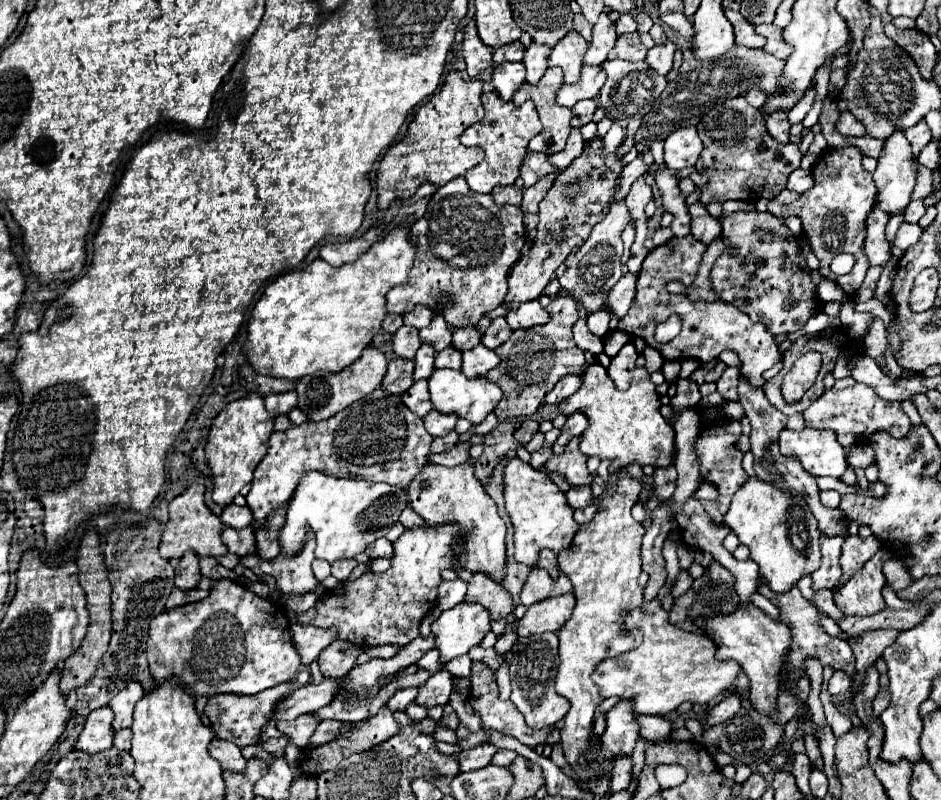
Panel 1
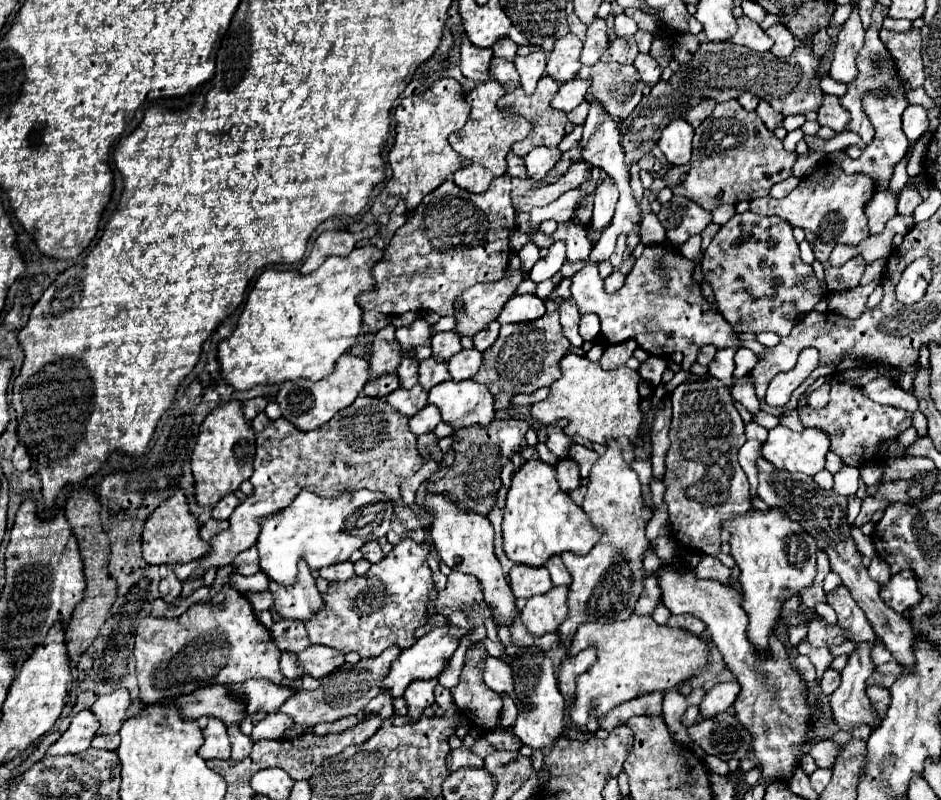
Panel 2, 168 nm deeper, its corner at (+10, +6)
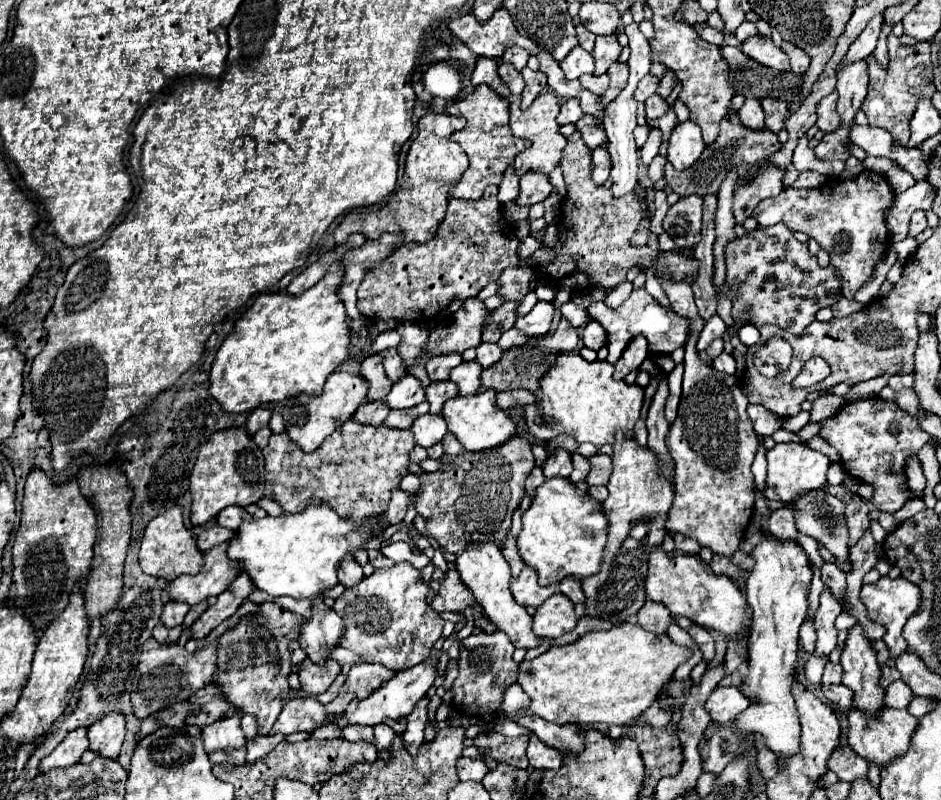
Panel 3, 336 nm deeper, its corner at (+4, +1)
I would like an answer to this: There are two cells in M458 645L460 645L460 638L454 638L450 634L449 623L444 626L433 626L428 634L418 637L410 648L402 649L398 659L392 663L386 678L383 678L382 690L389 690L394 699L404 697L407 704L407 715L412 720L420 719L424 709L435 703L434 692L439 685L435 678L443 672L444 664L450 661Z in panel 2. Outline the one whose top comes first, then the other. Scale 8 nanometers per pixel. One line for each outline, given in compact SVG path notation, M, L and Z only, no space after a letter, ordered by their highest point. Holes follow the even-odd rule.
M450 624L444 626L433 626L428 634L418 637L415 644L410 648L402 649L398 659L392 663L391 670L383 678L382 690L389 690L390 695L395 698L403 697L406 688L413 681L435 680L442 673L444 664L450 661L450 657L460 645L460 638L454 638L450 634Z
M435 680L429 681L413 681L405 690L403 695L407 704L408 716L412 720L420 719L422 712L428 706L435 703L435 689L439 682Z

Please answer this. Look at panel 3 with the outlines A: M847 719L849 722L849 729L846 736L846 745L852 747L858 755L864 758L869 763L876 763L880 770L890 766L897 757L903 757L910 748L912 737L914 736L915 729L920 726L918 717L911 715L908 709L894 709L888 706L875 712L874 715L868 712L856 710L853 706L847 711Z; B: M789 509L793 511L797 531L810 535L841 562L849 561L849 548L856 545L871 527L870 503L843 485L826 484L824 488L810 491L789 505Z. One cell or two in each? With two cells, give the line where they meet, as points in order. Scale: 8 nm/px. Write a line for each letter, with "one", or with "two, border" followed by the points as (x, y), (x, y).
A: one
B: two, border (823, 490), (838, 498), (844, 505), (843, 518), (848, 533), (848, 548)

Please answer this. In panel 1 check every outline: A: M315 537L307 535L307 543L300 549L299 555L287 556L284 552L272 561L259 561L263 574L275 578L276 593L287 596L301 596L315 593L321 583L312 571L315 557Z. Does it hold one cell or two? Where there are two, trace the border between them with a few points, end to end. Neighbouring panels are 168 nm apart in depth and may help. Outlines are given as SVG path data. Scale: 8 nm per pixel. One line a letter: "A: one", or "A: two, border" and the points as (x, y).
A: one

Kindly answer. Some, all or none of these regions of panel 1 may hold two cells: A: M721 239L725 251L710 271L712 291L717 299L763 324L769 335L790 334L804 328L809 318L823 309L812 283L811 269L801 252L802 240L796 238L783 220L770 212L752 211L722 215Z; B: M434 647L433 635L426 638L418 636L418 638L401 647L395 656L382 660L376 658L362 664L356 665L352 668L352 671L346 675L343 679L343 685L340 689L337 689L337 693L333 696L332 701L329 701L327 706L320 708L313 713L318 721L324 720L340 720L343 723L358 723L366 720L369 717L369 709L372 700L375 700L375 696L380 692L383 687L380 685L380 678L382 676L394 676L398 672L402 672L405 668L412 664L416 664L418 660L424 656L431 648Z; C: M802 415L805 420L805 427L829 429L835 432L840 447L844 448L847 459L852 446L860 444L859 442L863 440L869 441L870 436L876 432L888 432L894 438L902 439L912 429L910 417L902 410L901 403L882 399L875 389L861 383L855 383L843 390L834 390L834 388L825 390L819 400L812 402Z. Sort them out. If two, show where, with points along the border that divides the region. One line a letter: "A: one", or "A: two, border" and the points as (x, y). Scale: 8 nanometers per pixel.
A: one
B: one
C: one

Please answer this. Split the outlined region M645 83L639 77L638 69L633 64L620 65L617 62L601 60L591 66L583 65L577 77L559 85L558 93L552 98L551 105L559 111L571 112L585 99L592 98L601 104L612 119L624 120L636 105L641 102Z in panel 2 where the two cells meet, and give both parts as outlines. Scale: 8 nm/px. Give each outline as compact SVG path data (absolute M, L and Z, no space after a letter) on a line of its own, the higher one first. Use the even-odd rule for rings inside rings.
M601 60L591 66L583 65L577 77L591 79L588 96L601 104L612 119L624 120L636 105L641 102L645 83L639 77L638 69L633 64L620 65L617 62Z
M575 77L573 80L563 82L559 85L558 93L552 98L551 105L559 111L571 112L580 105L582 101L589 98L591 79Z

